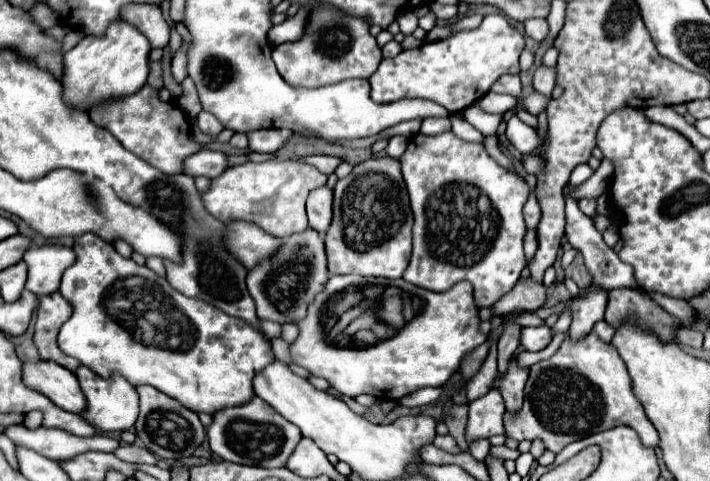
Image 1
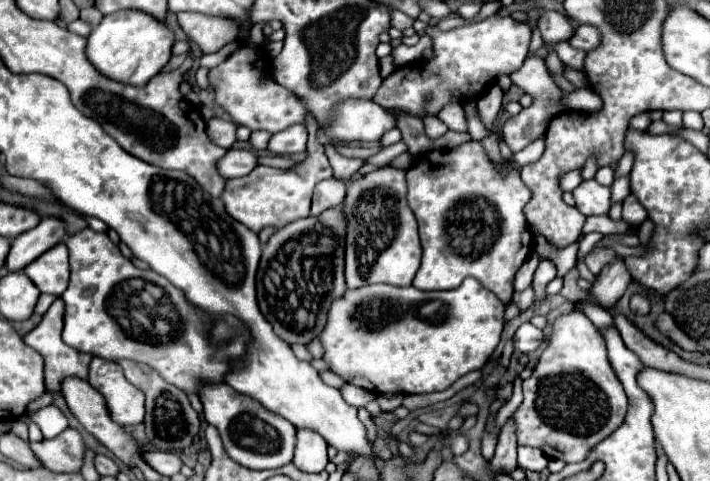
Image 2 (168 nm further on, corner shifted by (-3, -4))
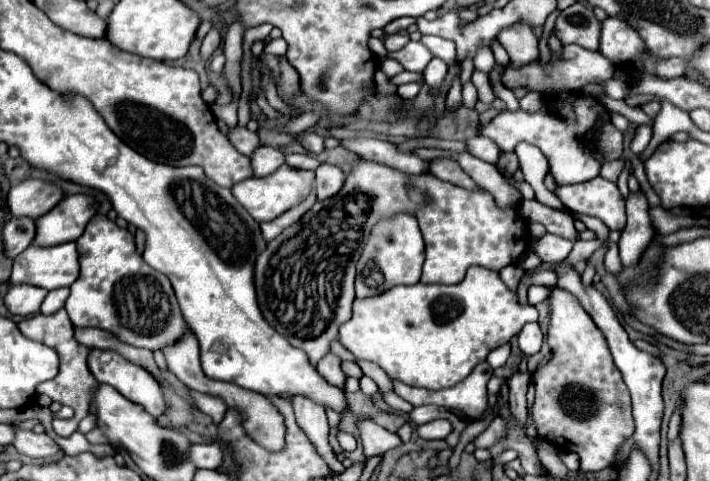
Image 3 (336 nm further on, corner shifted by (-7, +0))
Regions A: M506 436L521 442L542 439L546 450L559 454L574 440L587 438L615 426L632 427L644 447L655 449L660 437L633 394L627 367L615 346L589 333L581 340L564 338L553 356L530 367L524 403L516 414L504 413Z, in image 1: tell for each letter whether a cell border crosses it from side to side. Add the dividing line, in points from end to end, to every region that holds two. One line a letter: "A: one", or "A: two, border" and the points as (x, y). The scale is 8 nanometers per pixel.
A: one

